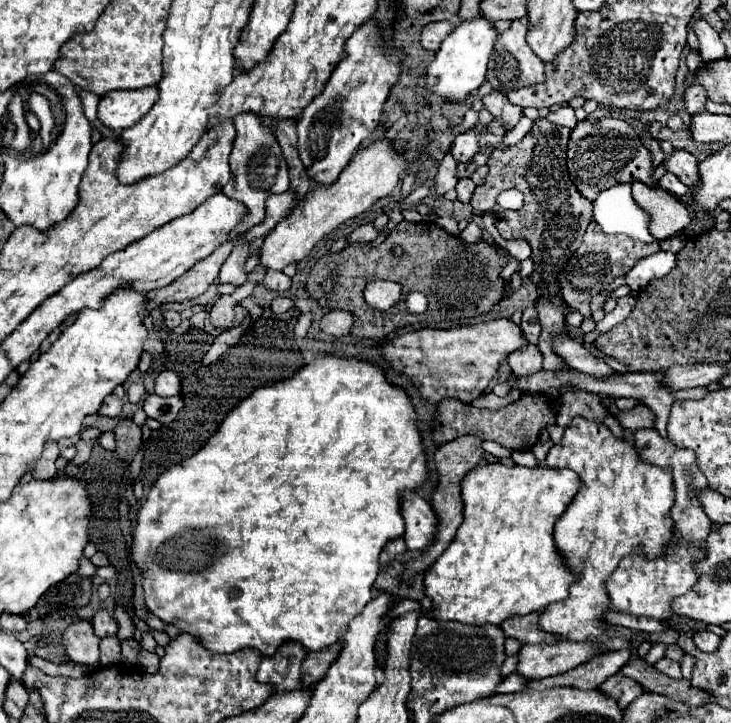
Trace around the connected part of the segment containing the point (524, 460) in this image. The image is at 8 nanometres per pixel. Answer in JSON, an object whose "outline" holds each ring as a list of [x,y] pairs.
{"outline":[[[513,451],[511,458],[515,460],[516,465],[535,467],[539,466],[539,462],[535,460],[535,456],[531,451]]]}

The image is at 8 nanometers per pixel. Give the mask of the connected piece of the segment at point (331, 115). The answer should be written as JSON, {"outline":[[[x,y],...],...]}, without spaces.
{"outline":[[[373,20],[365,22],[349,38],[349,42],[345,42],[345,58],[333,70],[325,90],[303,110],[297,120],[299,158],[307,170],[307,176],[317,186],[333,184],[357,152],[359,144],[377,128],[389,90],[399,78],[399,60],[399,52],[381,46],[381,32]]]}

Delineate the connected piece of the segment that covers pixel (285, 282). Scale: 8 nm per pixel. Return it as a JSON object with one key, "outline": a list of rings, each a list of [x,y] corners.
{"outline":[[[269,270],[269,272],[265,272],[263,286],[265,286],[267,290],[277,292],[277,294],[285,294],[285,292],[291,288],[291,278],[285,276],[285,274],[281,274],[281,272]]]}

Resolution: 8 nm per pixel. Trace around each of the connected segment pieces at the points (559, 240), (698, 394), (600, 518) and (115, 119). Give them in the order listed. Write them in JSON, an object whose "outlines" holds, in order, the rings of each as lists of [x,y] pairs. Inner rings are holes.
{"outlines":[[[[537,120],[531,132],[519,144],[505,150],[495,150],[489,156],[487,178],[475,188],[471,198],[473,210],[483,210],[483,206],[495,206],[495,200],[503,190],[517,188],[525,194],[523,208],[509,212],[505,220],[497,222],[497,230],[507,240],[529,242],[531,260],[535,264],[529,280],[537,286],[537,292],[543,298],[553,294],[557,296],[561,292],[557,278],[565,268],[565,260],[569,260],[579,248],[587,224],[593,220],[593,204],[579,194],[567,174],[565,150],[569,132],[569,128],[555,126],[547,120]]],[[[695,387],[690,389],[683,389],[675,392],[674,400],[698,400],[704,397],[705,393],[704,387]]],[[[573,418],[571,426],[565,428],[563,440],[549,450],[545,464],[577,472],[581,488],[555,522],[553,532],[561,558],[575,574],[575,584],[571,584],[567,600],[551,604],[541,612],[539,628],[563,640],[591,640],[599,646],[599,654],[627,648],[631,642],[619,634],[611,634],[603,618],[611,610],[605,582],[619,562],[637,548],[649,560],[659,558],[667,548],[673,532],[673,478],[669,478],[669,470],[641,462],[633,444],[615,438],[605,424],[585,418]]],[[[157,86],[141,90],[117,90],[101,96],[97,118],[111,130],[125,130],[139,122],[157,100]]]]}

